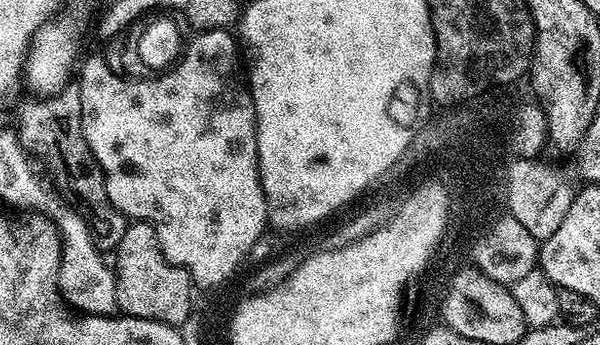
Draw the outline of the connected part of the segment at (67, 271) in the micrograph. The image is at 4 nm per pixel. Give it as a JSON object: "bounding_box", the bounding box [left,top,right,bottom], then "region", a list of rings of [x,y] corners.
{"bounding_box":[58,215,117,315],"region":[[[68,215],[64,219],[64,228],[60,231],[62,254],[60,256],[60,270],[58,272],[58,286],[65,303],[77,312],[86,315],[117,314],[116,305],[116,277],[113,268],[105,256],[97,249],[92,240],[92,234],[84,223],[81,215]]]}

